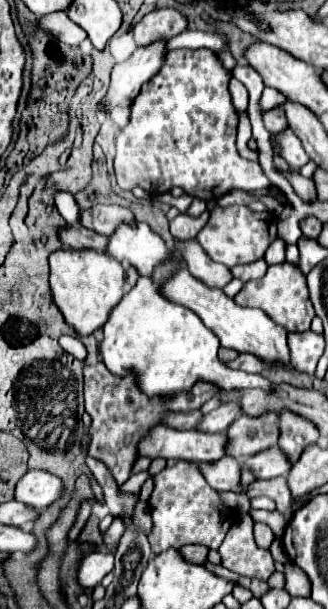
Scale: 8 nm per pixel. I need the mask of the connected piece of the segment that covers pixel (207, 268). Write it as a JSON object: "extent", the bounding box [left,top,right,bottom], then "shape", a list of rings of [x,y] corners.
{"extent":[176,240,234,288],"shape":[[[188,240],[188,242],[176,242],[176,246],[182,250],[188,270],[194,278],[198,278],[200,282],[204,282],[210,288],[224,288],[234,276],[230,272],[230,268],[212,262],[206,252],[202,250],[202,246],[198,246],[196,240]]]}

